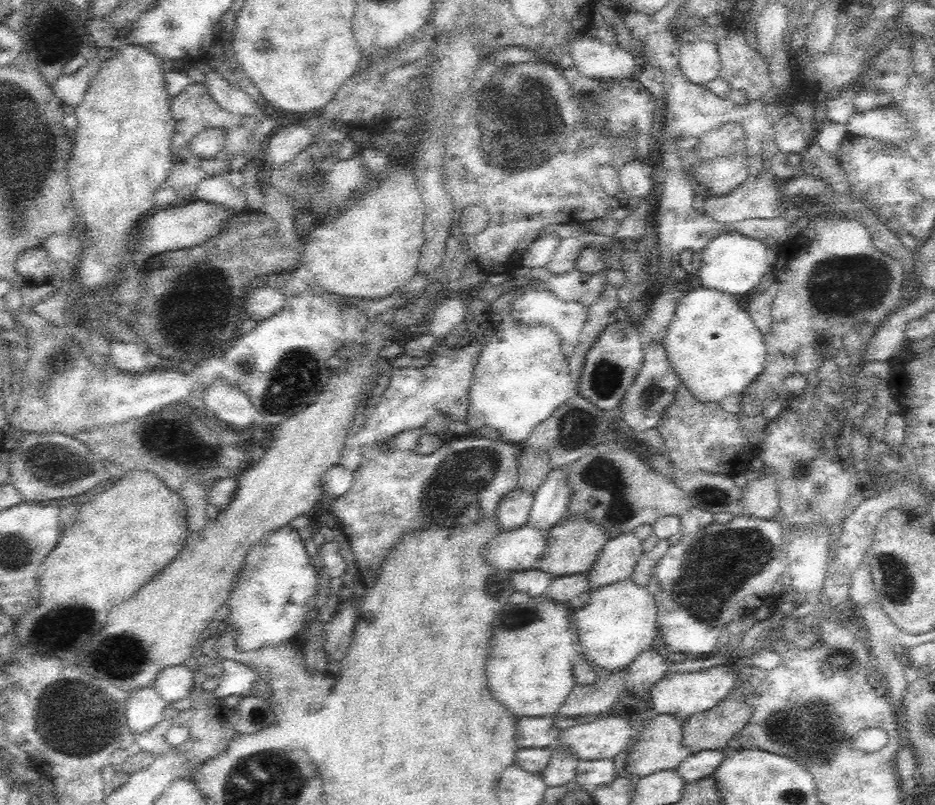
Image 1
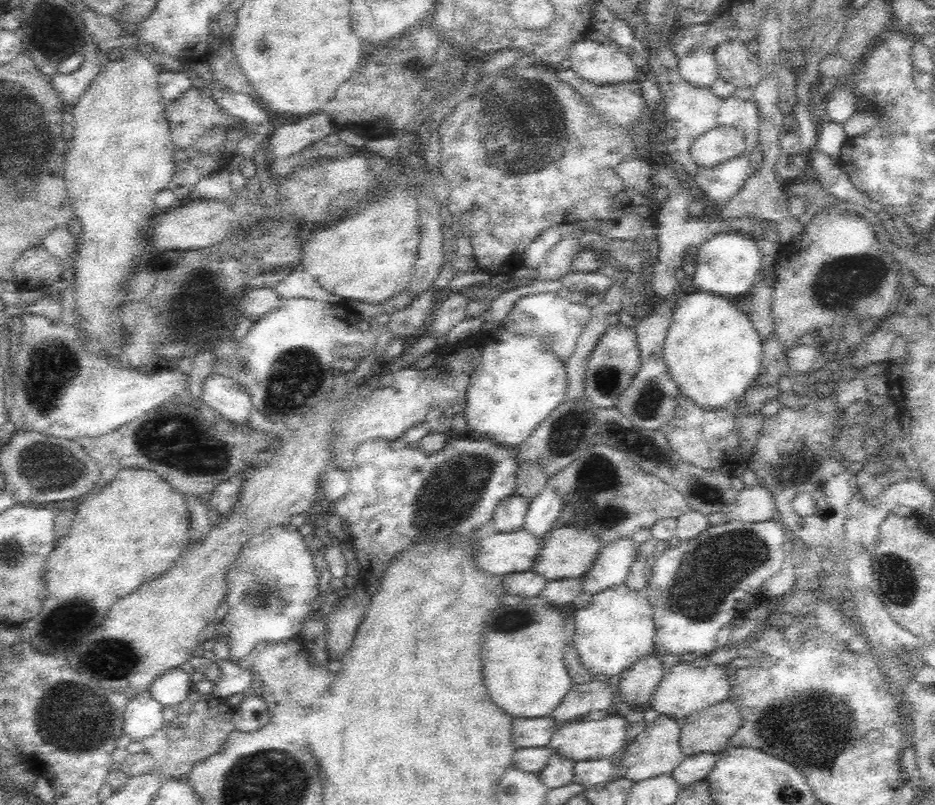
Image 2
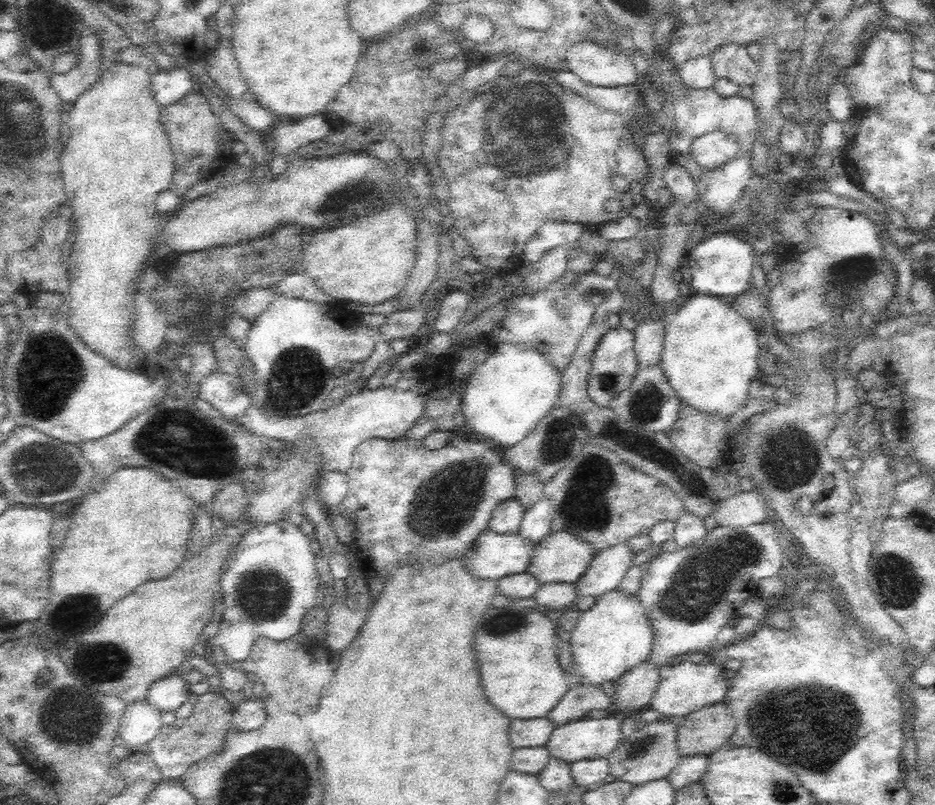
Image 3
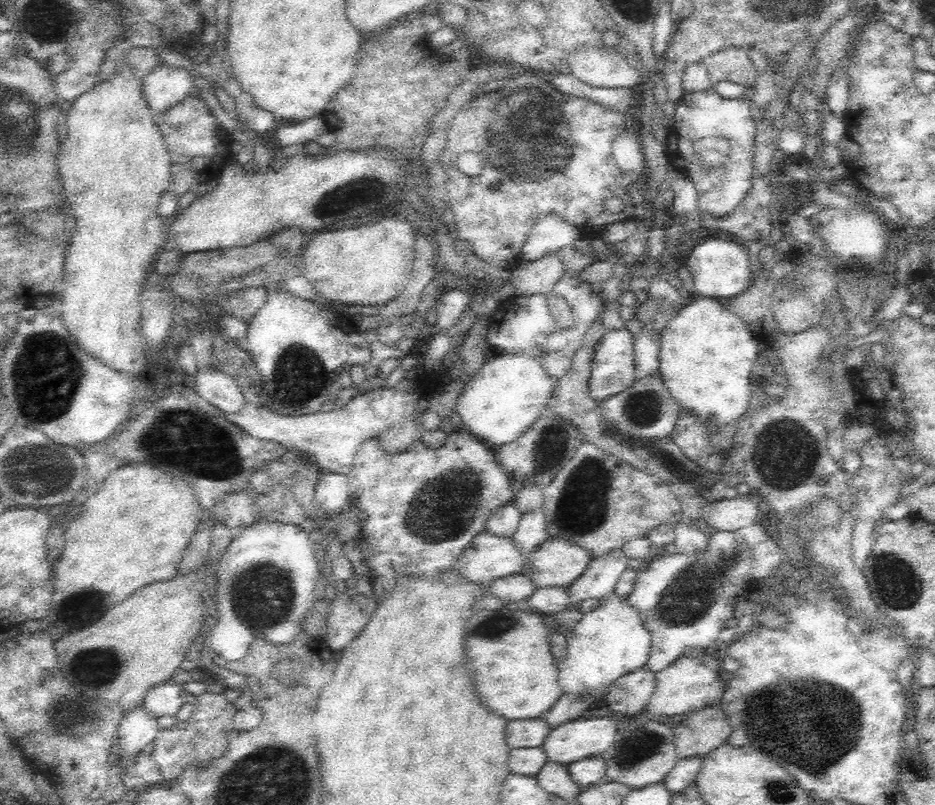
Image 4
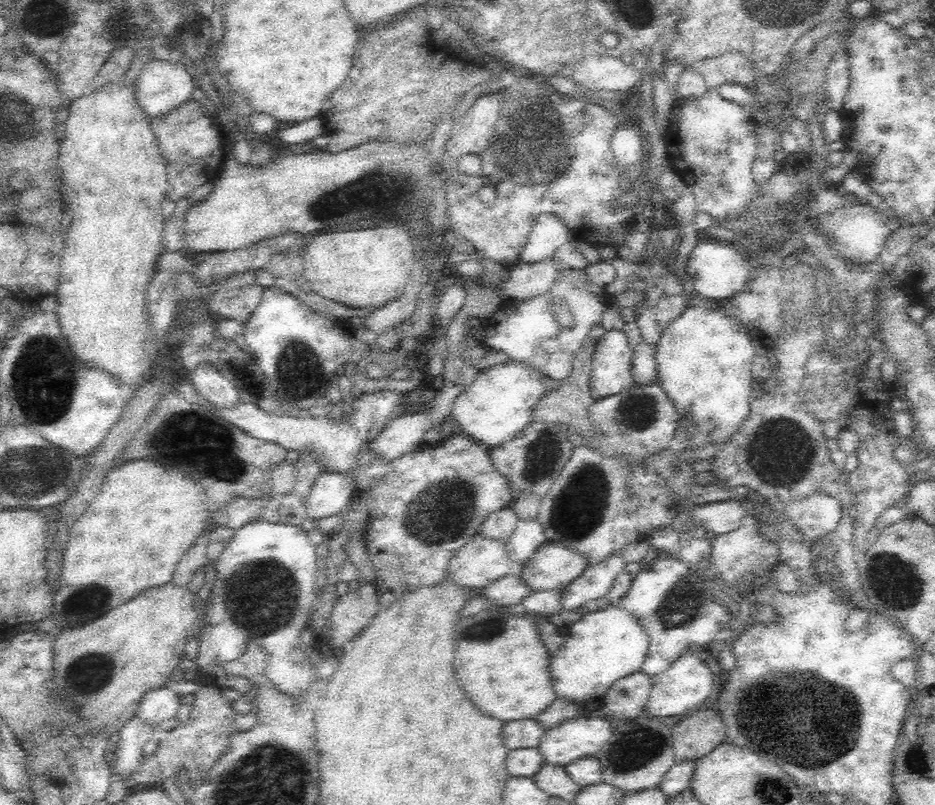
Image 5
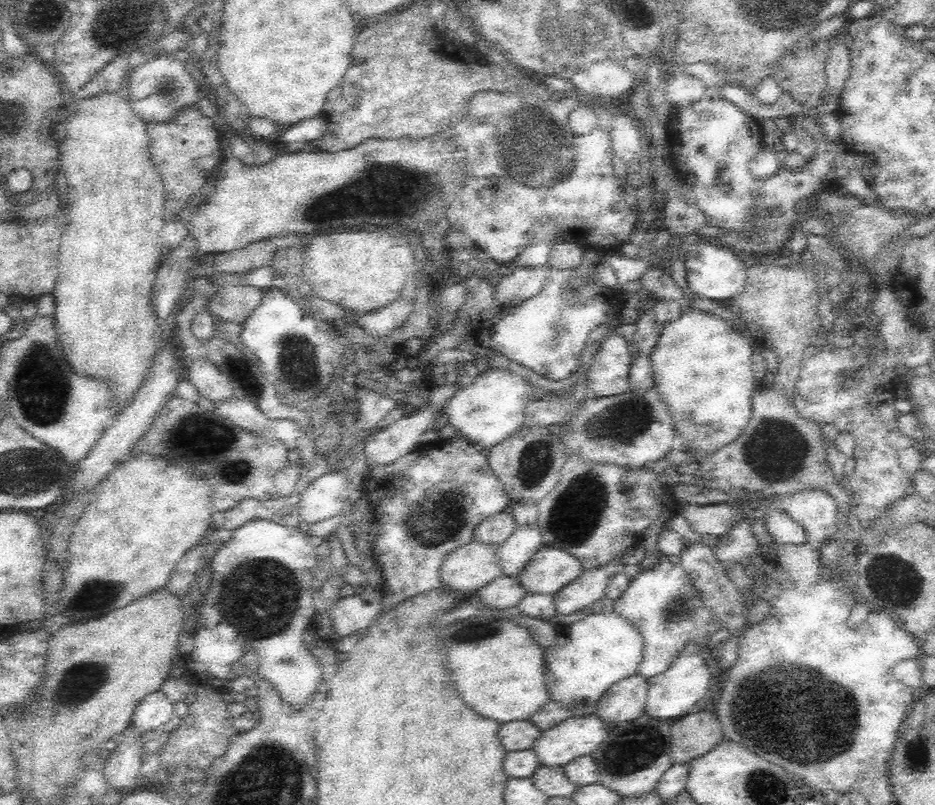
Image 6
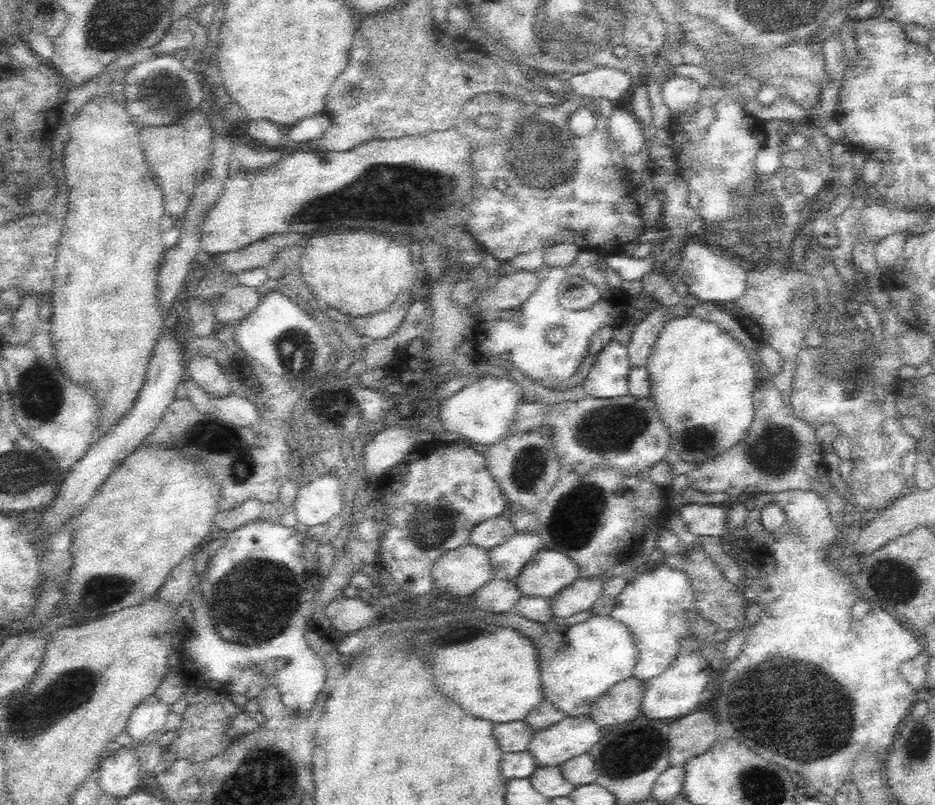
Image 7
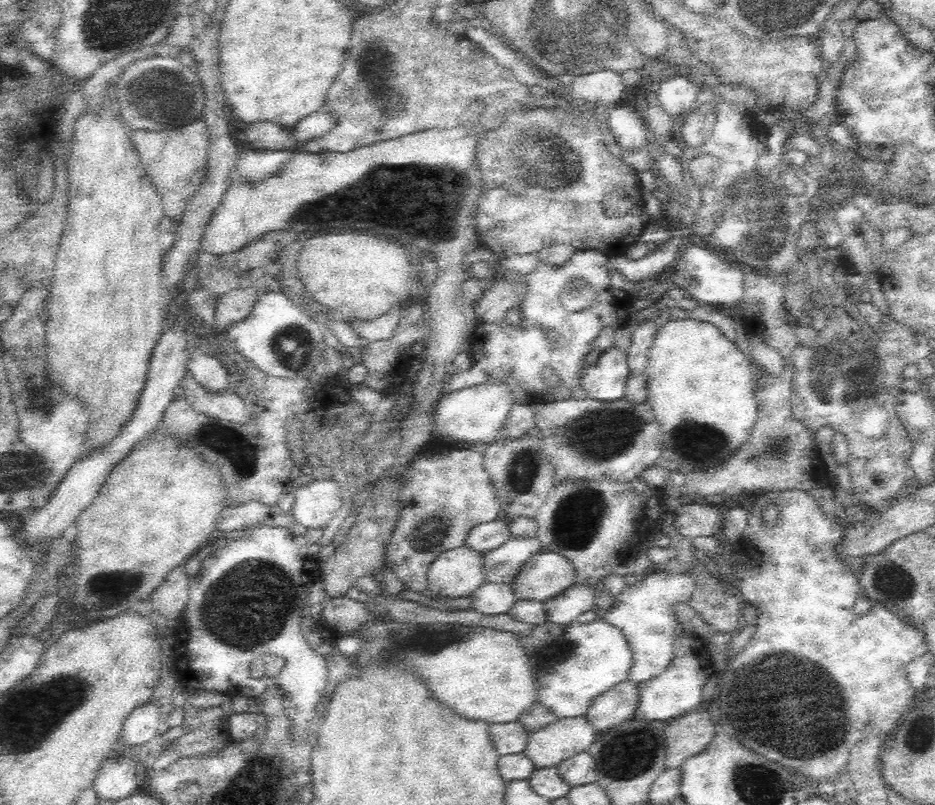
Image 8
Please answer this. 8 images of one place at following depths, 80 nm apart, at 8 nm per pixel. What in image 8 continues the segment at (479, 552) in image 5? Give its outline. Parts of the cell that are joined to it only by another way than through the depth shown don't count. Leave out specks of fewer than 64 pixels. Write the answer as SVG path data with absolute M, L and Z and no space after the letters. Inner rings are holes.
M462 546L438 555L427 570L427 590L441 596L470 596L486 581L482 554Z

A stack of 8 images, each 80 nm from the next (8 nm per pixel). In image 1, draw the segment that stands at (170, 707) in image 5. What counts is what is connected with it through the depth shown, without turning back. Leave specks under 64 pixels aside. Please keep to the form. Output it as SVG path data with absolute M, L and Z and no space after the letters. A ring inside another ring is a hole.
M180 664L161 670L153 681L153 687L167 703L172 704L187 698L196 681L194 671Z

